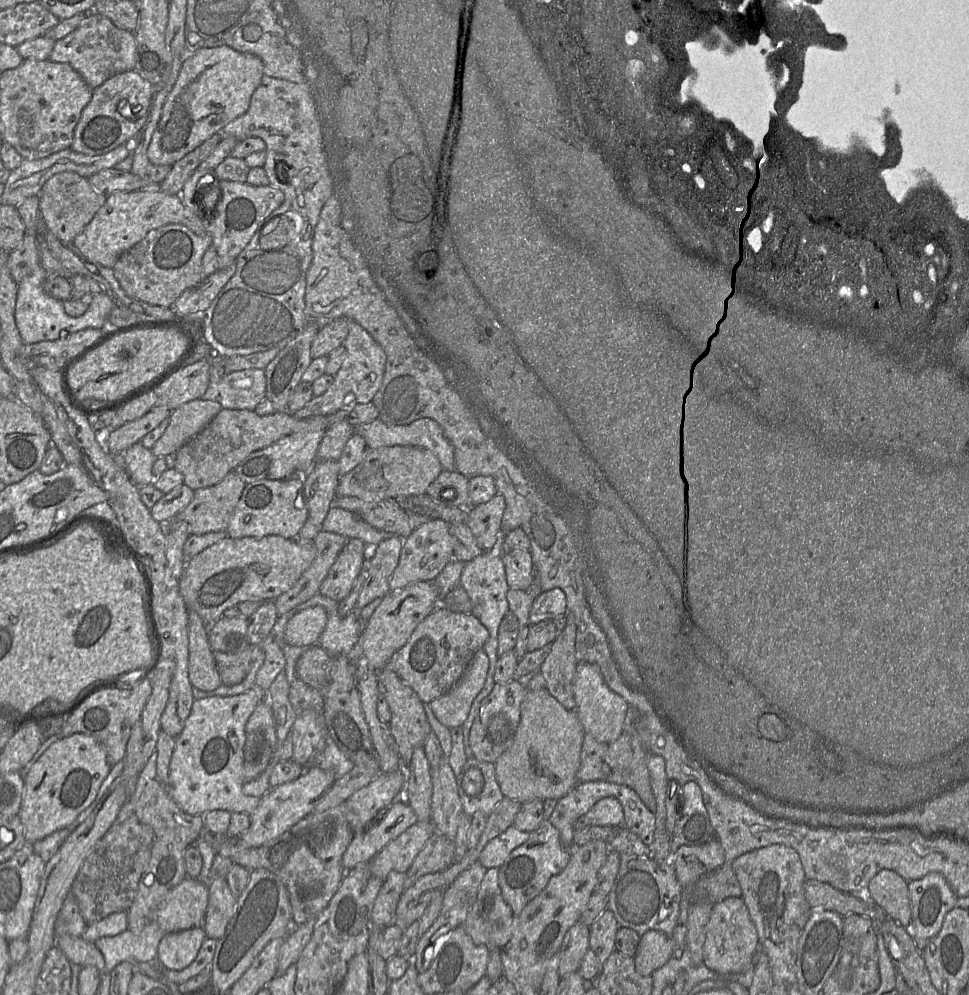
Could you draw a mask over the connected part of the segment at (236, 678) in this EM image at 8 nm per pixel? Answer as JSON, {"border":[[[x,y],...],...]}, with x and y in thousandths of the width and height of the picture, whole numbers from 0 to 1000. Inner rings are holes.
{"border":[[[257,648],[252,654],[245,657],[232,657],[221,654],[220,660],[227,678],[229,687],[240,689],[249,686],[259,671],[261,666],[272,665],[272,653],[270,648]]]}

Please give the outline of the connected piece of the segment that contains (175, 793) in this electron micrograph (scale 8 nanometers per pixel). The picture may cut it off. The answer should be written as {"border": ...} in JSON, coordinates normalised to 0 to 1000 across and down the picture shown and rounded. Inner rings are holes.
{"border":[[[264,687],[254,695],[241,699],[217,699],[200,703],[197,716],[191,725],[187,737],[181,743],[181,752],[174,770],[174,785],[171,793],[175,801],[192,817],[208,819],[218,814],[260,817],[269,802],[255,800],[250,796],[251,790],[251,752],[254,744],[253,729],[268,705],[272,695]]]}

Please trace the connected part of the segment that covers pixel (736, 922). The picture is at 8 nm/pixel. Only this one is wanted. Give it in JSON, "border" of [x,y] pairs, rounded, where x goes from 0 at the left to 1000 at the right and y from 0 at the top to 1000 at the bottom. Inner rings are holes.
{"border":[[[765,902],[750,903],[735,912],[734,921],[729,932],[729,945],[725,953],[725,969],[732,976],[745,983],[750,981],[762,982],[773,971],[777,971],[783,954],[780,932]]]}

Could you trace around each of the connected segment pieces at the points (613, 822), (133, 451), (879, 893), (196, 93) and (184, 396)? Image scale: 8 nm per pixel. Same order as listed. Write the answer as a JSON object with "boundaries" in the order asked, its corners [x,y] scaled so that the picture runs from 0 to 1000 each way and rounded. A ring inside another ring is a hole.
{"boundaries":[[[[635,801],[618,804],[610,814],[593,827],[593,836],[605,830],[641,830],[644,827],[644,812]]],[[[146,443],[128,454],[129,472],[141,488],[160,486],[163,479],[159,478],[157,469],[161,460],[156,451],[150,450]]],[[[910,874],[899,883],[891,901],[914,922],[935,934],[939,928],[936,888],[924,876]]],[[[232,45],[197,51],[189,61],[183,80],[168,105],[166,119],[153,148],[156,164],[178,167],[225,134],[232,126],[252,116],[257,109],[260,94],[269,83],[271,74],[271,62],[262,54],[250,53]]],[[[207,361],[192,367],[160,391],[160,408],[170,408],[175,413],[201,401],[207,401],[217,387],[217,366],[214,361]]]]}

